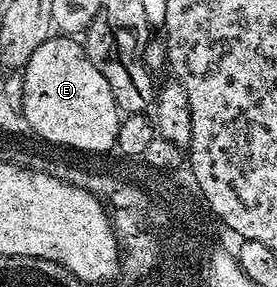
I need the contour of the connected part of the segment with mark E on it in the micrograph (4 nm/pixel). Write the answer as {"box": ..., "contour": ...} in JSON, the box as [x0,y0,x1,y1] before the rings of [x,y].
{"box":[19,36,122,152],"contour":[[[49,36],[30,56],[22,67],[19,105],[31,118],[33,126],[48,138],[60,139],[72,145],[91,147],[95,152],[112,150],[116,144],[122,111],[116,107],[114,92],[106,84],[106,76],[94,68],[87,53],[79,41],[72,36]]]}

